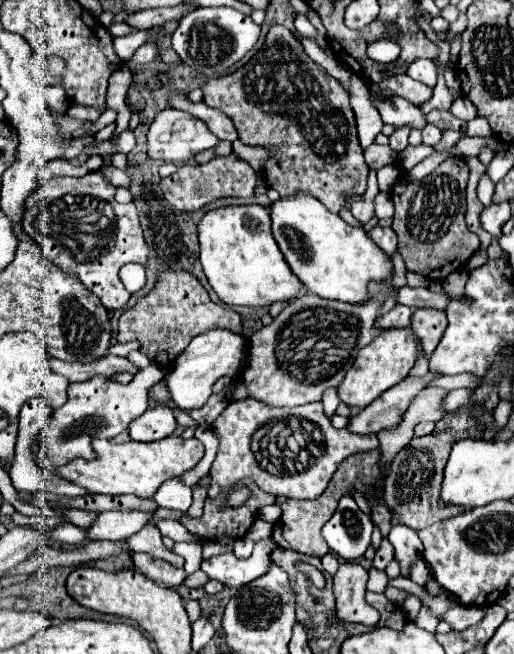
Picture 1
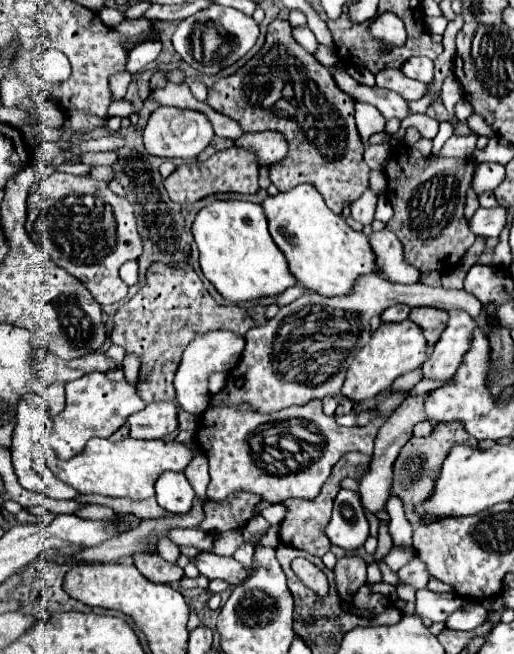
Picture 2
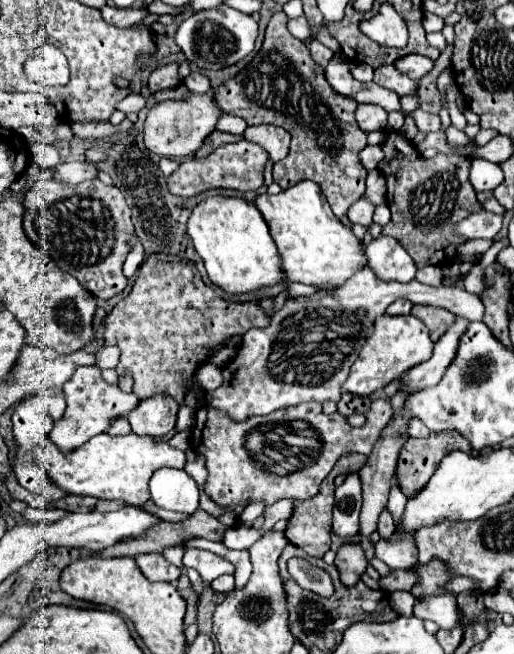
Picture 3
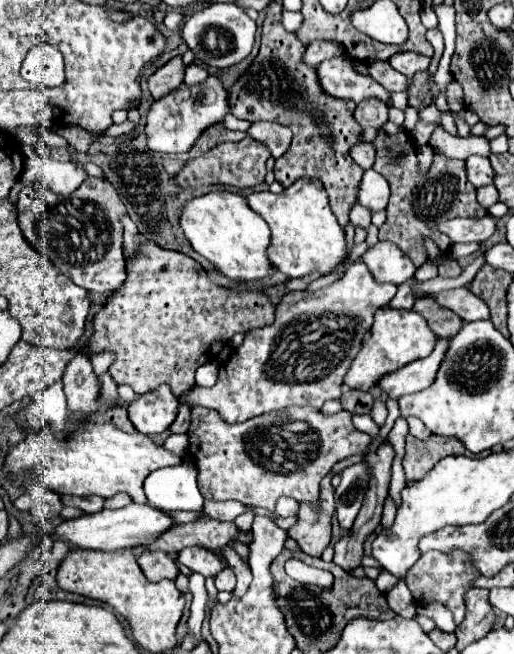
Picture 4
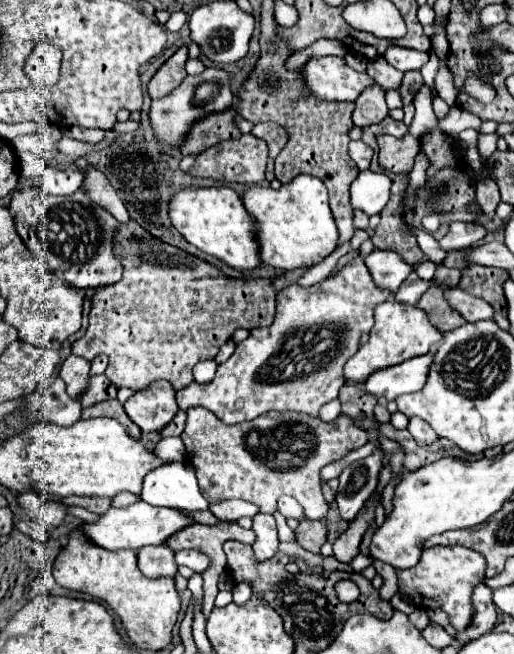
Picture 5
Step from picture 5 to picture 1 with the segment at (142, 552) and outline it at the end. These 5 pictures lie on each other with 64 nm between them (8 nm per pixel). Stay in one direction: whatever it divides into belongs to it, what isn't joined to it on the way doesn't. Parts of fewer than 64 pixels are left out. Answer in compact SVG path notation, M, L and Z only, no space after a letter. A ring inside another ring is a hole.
M132 554L134 566L148 578L152 578L158 584L164 586L178 586L184 582L184 578L188 576L184 572L184 568L176 568L172 564L168 564L166 560L158 560L152 558L150 554Z

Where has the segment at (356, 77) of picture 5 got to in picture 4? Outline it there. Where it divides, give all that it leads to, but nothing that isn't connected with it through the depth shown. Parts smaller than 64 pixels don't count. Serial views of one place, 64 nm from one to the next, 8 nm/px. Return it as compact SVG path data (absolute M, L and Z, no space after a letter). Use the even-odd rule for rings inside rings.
M346 56L324 60L318 66L318 78L324 92L328 92L330 96L354 102L362 102L366 98L378 98L390 106L390 92L384 90L380 84L376 84L374 78L356 74L352 70L352 60L348 60Z

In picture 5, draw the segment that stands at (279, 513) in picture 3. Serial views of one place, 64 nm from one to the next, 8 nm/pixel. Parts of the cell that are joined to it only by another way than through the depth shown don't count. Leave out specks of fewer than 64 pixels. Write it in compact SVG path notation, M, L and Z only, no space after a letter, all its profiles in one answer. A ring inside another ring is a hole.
M280 496L278 506L280 506L280 514L284 518L296 518L298 522L304 520L304 512L302 512L302 506L298 504L298 500L294 500L290 496Z

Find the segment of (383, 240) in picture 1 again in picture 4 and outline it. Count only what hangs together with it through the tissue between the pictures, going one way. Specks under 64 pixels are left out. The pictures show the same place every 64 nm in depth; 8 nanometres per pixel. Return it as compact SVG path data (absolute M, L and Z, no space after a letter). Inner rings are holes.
M394 242L374 244L372 248L366 250L362 260L378 282L404 284L416 272L416 266L412 264L412 260Z

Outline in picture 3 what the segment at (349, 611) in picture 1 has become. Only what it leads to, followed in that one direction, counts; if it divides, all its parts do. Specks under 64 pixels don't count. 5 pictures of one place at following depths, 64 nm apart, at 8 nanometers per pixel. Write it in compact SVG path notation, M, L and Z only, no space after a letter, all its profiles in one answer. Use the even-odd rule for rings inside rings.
M344 544L340 548L340 552L336 554L336 568L340 572L340 582L346 586L346 588L352 588L356 586L356 582L362 578L366 566L368 566L368 560L362 552L362 548L358 544Z

